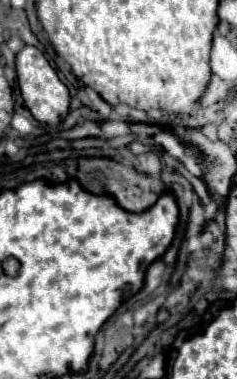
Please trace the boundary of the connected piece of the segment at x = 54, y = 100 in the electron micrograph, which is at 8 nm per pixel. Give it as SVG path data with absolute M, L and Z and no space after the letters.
M36 46L22 48L16 56L16 72L18 72L18 86L22 92L24 104L32 112L32 116L44 124L52 124L52 126L60 124L68 114L70 94L68 94L68 88L60 82L56 70L48 64L46 56Z

